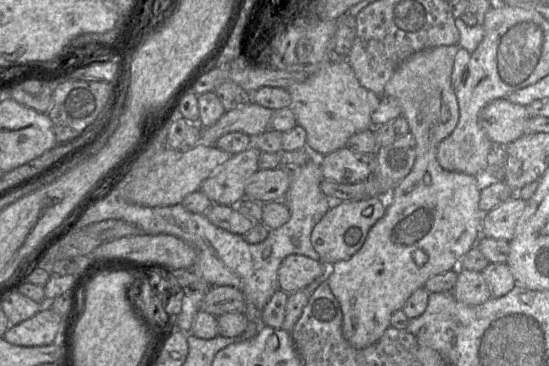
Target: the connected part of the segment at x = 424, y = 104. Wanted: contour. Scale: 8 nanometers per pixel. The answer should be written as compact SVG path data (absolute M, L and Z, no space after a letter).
M441 45L433 48L420 50L407 59L405 59L395 70L390 80L384 87L384 96L395 97L401 105L402 115L408 122L410 132L413 134L416 141L416 159L411 172L390 192L387 197L387 209L385 215L379 219L369 230L367 238L362 247L349 259L334 263L328 269L326 282L333 295L338 300L342 315L342 333L344 338L350 345L355 348L363 349L377 342L387 328L390 327L390 320L394 312L402 310L408 298L419 288L424 288L424 284L428 279L436 275L446 273L447 271L458 268L462 257L476 246L481 236L482 215L479 209L480 191L482 182L480 177L471 176L460 172L451 172L443 169L437 160L437 150L440 142L448 137L458 124L459 107L456 97L456 91L451 83L451 75L454 65L455 56L459 50L459 45Z

